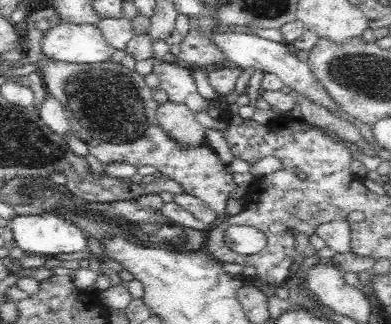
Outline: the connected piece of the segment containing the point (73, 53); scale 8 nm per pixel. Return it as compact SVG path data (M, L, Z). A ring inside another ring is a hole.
M63 20L44 32L40 46L42 54L51 60L77 64L109 61L115 52L97 25L79 25Z

